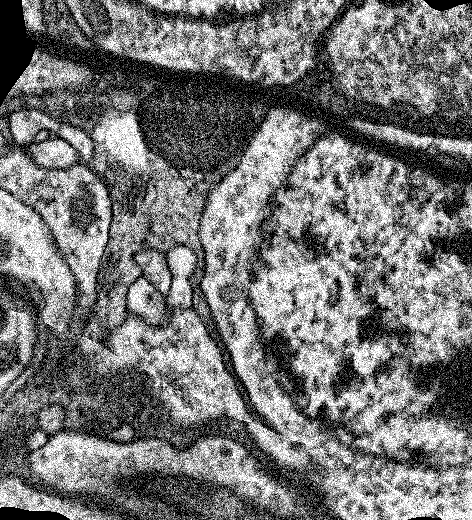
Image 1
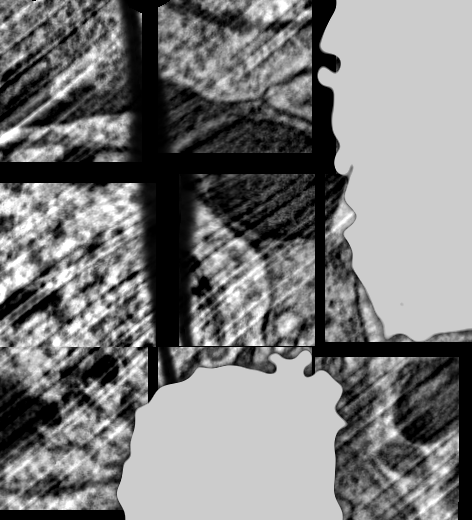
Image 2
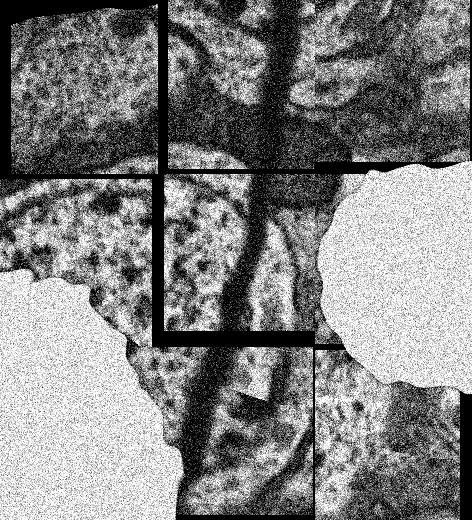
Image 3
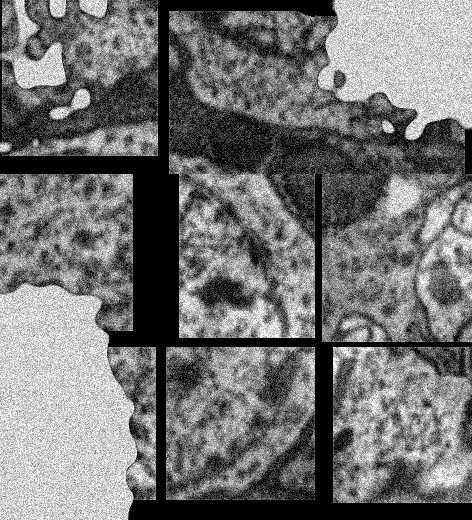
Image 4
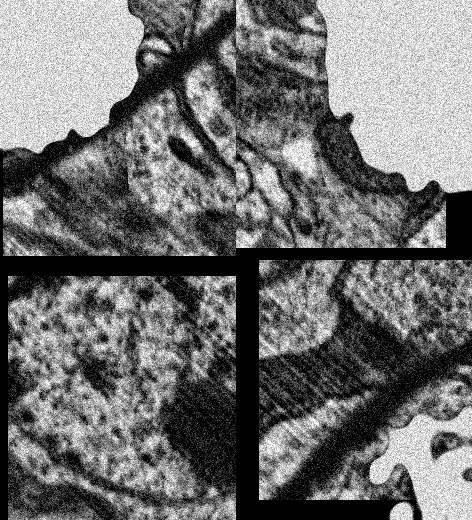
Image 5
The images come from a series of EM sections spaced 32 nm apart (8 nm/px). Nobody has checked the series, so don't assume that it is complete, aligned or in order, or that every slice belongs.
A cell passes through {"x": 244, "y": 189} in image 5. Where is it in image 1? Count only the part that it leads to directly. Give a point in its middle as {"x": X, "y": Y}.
{"x": 55, "y": 153}

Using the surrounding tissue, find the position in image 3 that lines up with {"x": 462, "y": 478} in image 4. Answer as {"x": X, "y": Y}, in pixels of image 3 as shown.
{"x": 435, "y": 494}

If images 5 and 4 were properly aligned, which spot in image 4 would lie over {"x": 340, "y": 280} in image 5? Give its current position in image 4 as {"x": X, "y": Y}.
{"x": 179, "y": 50}

